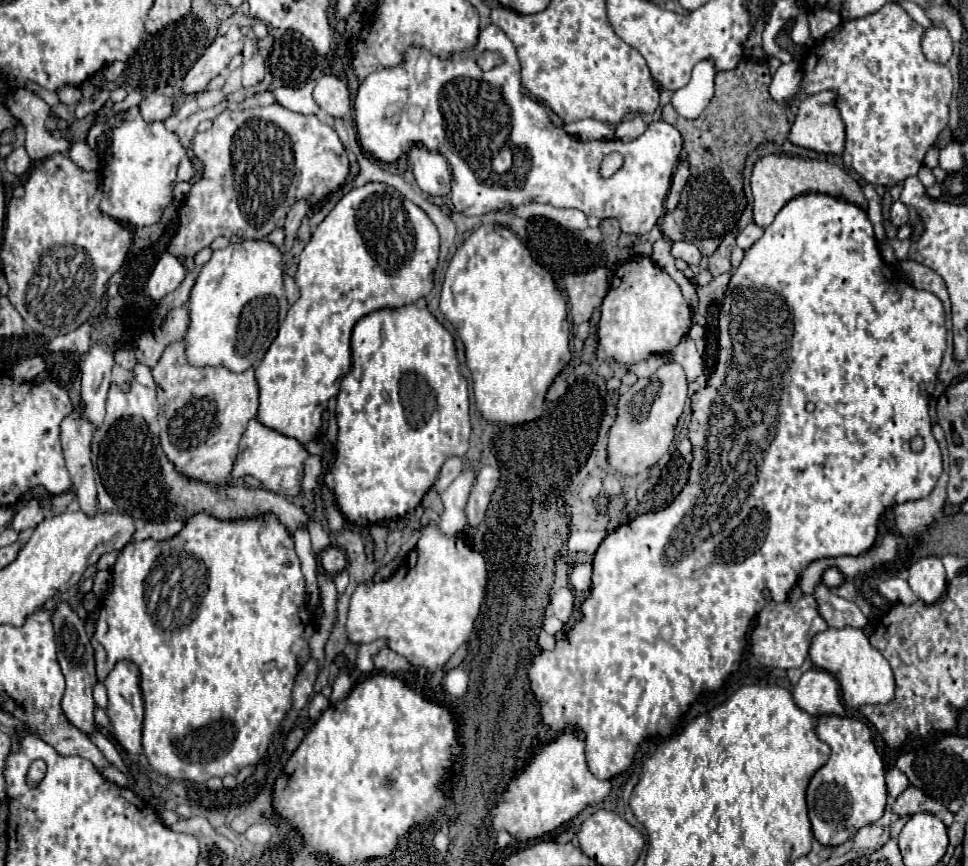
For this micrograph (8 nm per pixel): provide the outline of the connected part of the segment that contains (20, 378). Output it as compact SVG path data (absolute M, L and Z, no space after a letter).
M34 357L34 359L26 359L22 363L18 363L12 369L12 379L16 383L30 383L38 373L44 371L44 359L42 357Z

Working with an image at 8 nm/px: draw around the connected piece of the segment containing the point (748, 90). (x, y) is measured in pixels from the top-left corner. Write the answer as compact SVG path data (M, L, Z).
M740 61L736 71L718 71L714 83L716 93L698 119L688 121L680 117L672 105L662 109L662 119L682 133L692 175L684 187L678 207L662 217L660 229L672 241L694 243L704 257L710 257L718 249L724 235L736 227L746 207L742 167L748 151L764 141L782 145L790 133L784 107L774 103L768 95L770 73L766 63Z

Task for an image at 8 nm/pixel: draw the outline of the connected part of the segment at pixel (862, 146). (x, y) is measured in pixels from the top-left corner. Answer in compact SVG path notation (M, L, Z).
M886 5L882 7L878 13L874 15L868 15L868 17L862 17L862 19L854 19L854 21L846 21L846 23L840 23L840 27L836 27L836 31L830 31L824 39L820 39L816 45L814 45L814 55L812 59L816 59L816 65L810 67L810 57L804 65L804 81L802 81L802 93L796 101L790 103L790 111L796 113L800 101L808 95L814 95L818 91L824 91L824 89L832 89L838 93L838 109L842 113L842 119L844 119L844 125L846 125L846 149L842 153L842 159L844 159L844 165L848 169L854 169L864 181L872 183L872 185L882 185L882 187L894 187L896 183L902 183L906 181L908 177L916 175L918 169L922 167L922 161L924 161L924 155L926 151L932 147L932 143L936 141L938 133L948 125L948 103L950 103L950 97L952 97L952 73L946 65L942 63L936 63L936 61L928 61L922 47L920 47L920 39L922 39L922 33L924 33L924 27L918 25L916 21L912 21L906 11L900 7L900 5Z

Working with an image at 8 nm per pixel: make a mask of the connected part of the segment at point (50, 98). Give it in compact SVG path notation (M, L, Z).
M27 82L26 83L26 88L31 90L31 91L34 91L50 107L53 107L53 106L58 105L60 103L56 92L51 92L51 91L48 91L46 89L43 89L40 86L36 85L32 82Z

